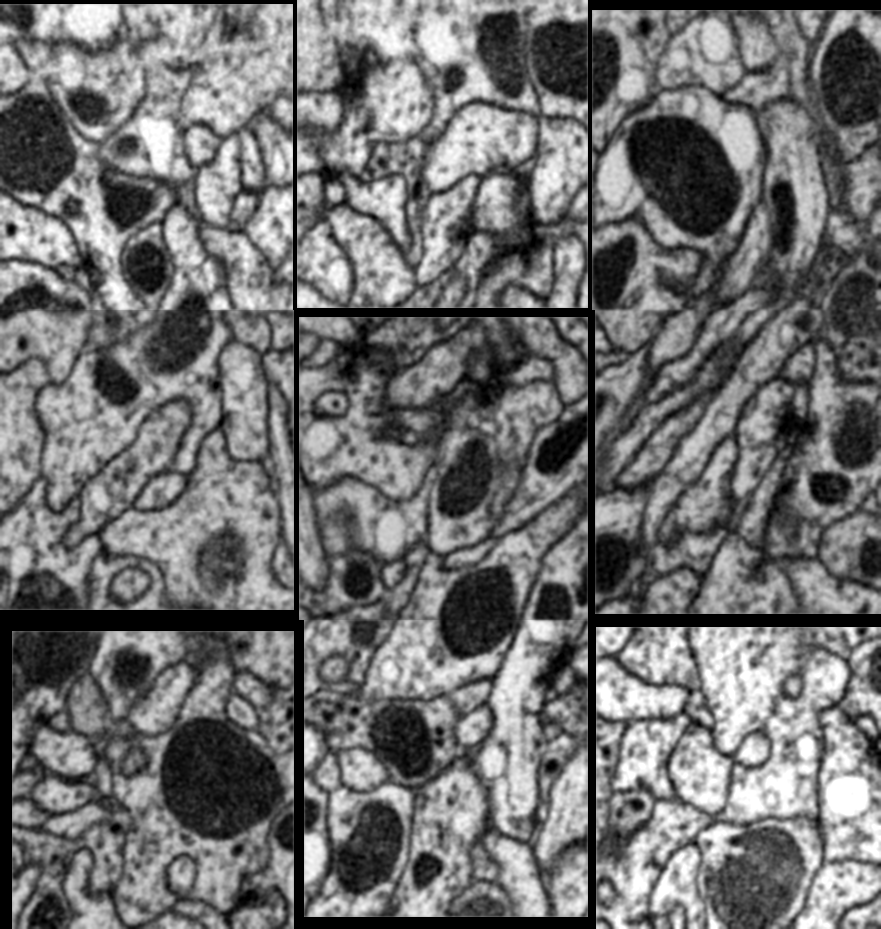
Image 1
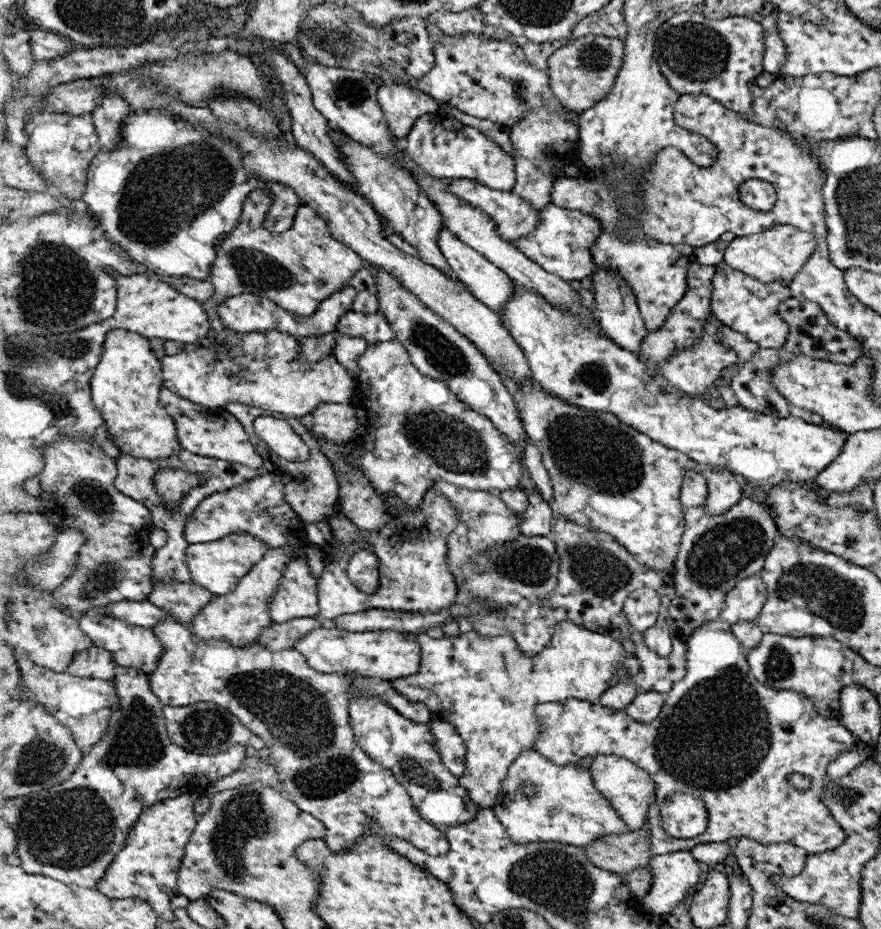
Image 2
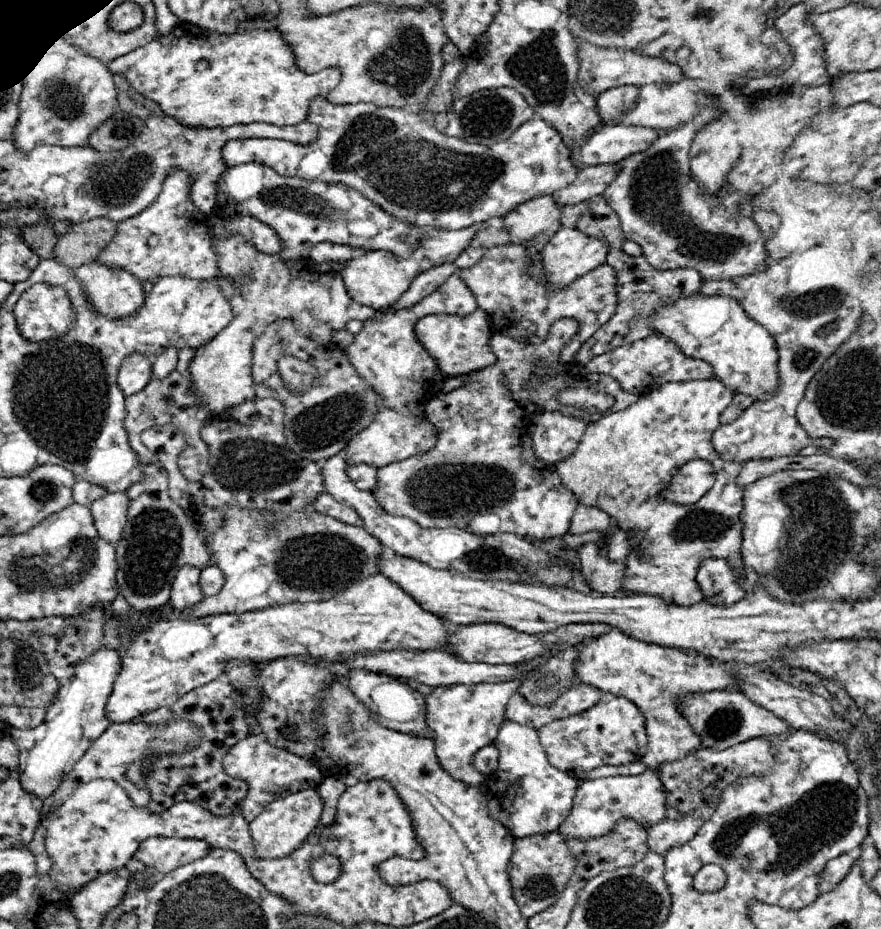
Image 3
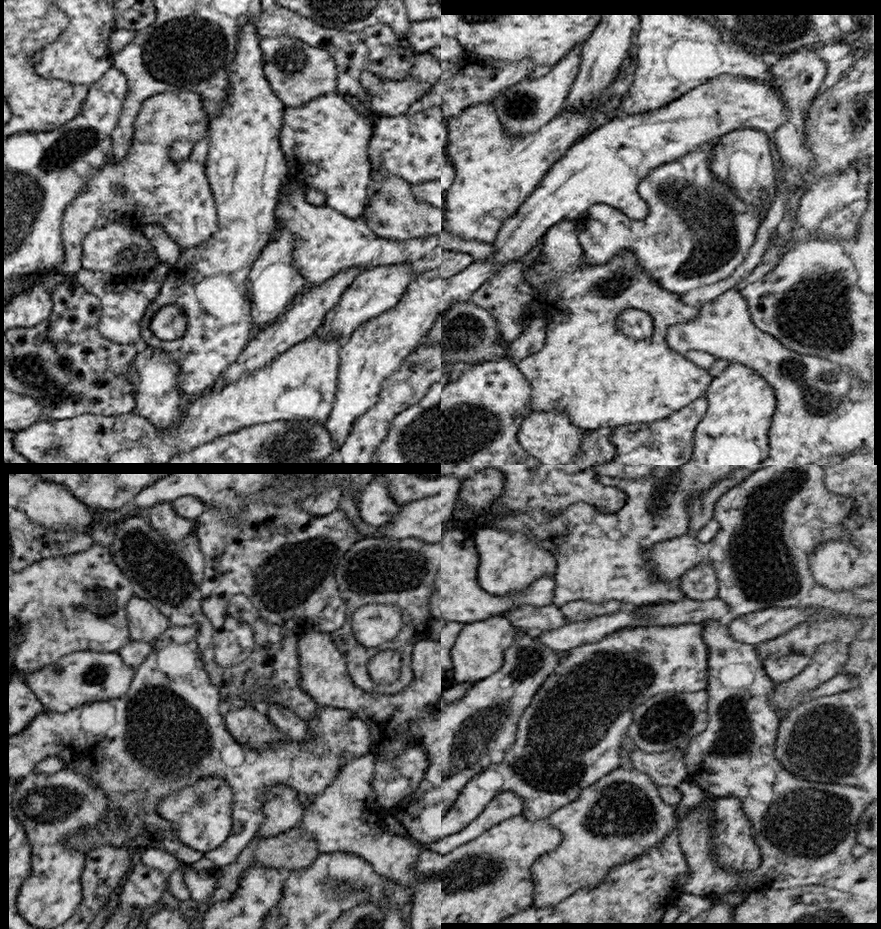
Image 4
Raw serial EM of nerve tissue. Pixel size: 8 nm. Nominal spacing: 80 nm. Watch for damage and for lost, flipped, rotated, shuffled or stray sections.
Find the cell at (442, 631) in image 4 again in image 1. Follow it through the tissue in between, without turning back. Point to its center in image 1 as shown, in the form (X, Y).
(213, 547)

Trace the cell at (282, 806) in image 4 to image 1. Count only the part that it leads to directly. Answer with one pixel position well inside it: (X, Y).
(156, 713)

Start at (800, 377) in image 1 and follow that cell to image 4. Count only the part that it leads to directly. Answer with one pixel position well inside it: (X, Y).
(493, 174)

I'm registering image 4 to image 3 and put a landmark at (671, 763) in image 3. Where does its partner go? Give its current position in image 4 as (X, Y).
(458, 103)

